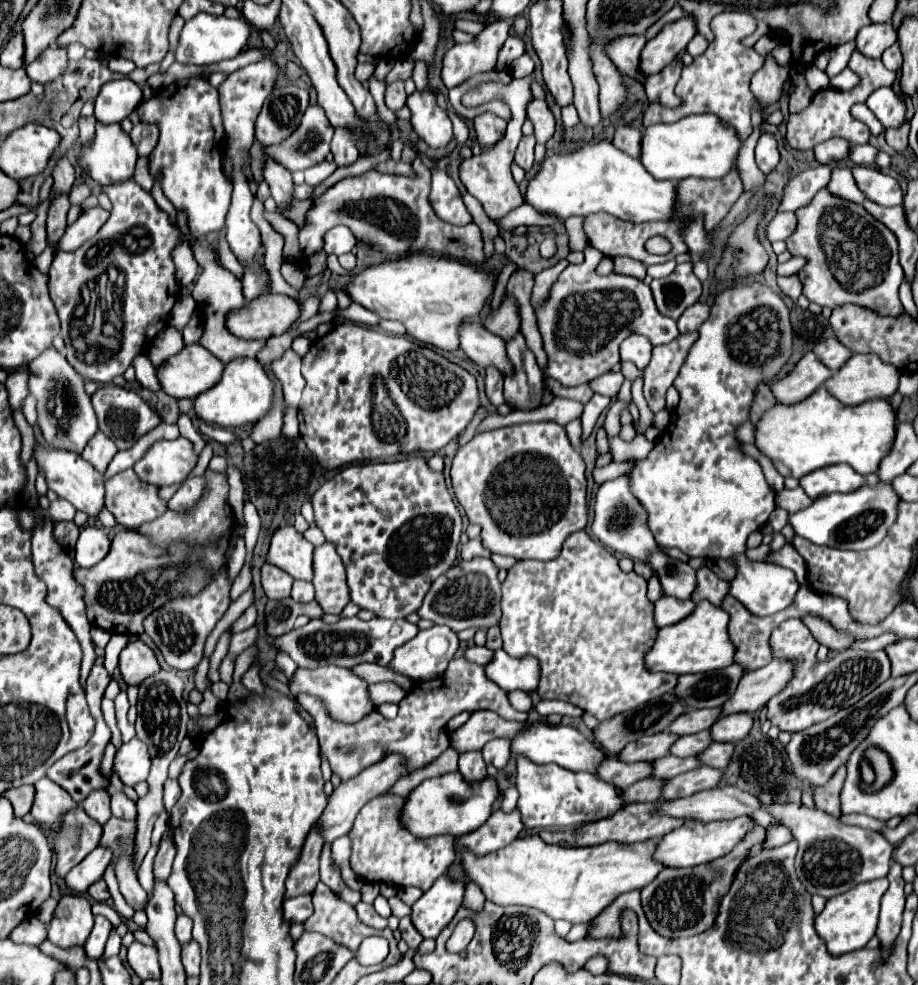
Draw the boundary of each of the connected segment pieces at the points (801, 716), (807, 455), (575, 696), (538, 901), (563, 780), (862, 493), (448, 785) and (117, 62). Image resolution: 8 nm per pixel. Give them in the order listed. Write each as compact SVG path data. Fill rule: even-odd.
M786 620L782 622L770 636L770 650L774 658L788 660L794 664L794 674L790 684L778 694L774 694L768 702L768 720L772 726L778 726L782 732L800 732L828 720L838 710L856 704L862 696L870 694L878 684L890 678L890 660L884 650L864 652L864 650L840 650L832 658L818 662L814 636L802 620Z
M820 386L816 392L812 392L806 400L800 400L796 404L774 404L764 412L764 416L754 426L754 444L756 448L774 462L776 470L786 476L806 476L806 472L814 472L818 468L830 466L830 464L850 464L858 474L870 474L878 470L878 460L890 452L894 436L896 436L896 410L886 400L868 400L860 406L844 406L834 396L826 392L824 386Z
M584 530L570 534L564 540L562 552L558 558L550 562L538 562L538 560L518 560L510 570L502 584L502 618L500 618L500 634L504 640L504 650L510 656L534 656L540 662L540 680L538 680L538 694L546 700L564 700L574 706L578 706L584 712L590 712L598 720L606 720L606 716L614 716L618 712L624 712L626 708L636 708L638 704L644 704L648 700L654 700L658 696L664 696L676 686L676 676L664 674L664 672L646 672L646 666L642 666L642 656L650 650L650 644L654 642L654 636L658 634L658 628L654 624L654 604L646 598L646 580L638 576L636 572L622 572L618 566L618 558L608 552L600 542L592 540Z
M524 836L514 844L492 852L490 856L462 856L462 864L466 868L468 880L474 880L486 900L500 904L500 906L528 906L544 912L552 920L568 920L572 924L582 924L598 916L614 896L622 892L630 892L634 888L644 888L646 882L654 880L658 872L664 870L662 864L652 860L654 842L646 840L640 844L618 844L618 842L604 842L598 846L550 846L540 836Z
M530 760L518 762L516 788L520 792L518 812L526 830L532 828L576 828L586 822L594 822L606 816L612 816L622 808L620 790L608 782L602 782L590 772L570 772L562 766L530 764Z
M878 482L876 486L864 484L862 488L848 494L828 494L814 500L812 506L796 514L790 514L788 524L792 526L794 534L814 544L842 548L842 550L866 550L878 544L886 536L890 524L894 524L896 504L898 504L898 496L890 488L890 484L882 484L882 482Z
M450 772L438 778L424 780L408 794L400 810L400 824L416 838L430 838L440 834L462 836L466 832L474 832L474 828L482 826L482 822L488 820L496 796L498 788L492 778L482 780L482 784L466 784L460 772Z
M116 56L116 58L110 58L110 60L108 60L108 68L110 68L112 72L120 72L120 74L126 76L126 74L130 74L136 66L134 66L130 60Z

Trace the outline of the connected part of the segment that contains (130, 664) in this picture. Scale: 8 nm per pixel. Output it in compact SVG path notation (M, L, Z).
M140 640L130 642L120 652L120 672L128 686L140 686L148 676L154 676L160 670L160 664L154 652Z

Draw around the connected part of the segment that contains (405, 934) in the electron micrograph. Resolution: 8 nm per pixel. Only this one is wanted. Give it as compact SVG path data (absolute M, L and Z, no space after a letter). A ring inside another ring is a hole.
M400 918L400 926L398 926L400 934L402 934L402 940L408 944L410 950L416 950L422 942L422 936L418 936L418 930L410 924L410 918Z

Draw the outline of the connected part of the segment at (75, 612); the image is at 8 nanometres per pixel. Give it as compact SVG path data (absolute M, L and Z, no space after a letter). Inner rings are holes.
M46 520L42 526L34 528L32 530L32 564L34 564L34 572L36 576L46 584L48 588L48 596L46 596L46 602L54 608L60 610L62 618L70 624L70 628L74 630L76 638L80 640L80 646L82 646L82 658L80 669L80 681L85 688L85 682L88 678L90 668L94 664L94 644L90 640L90 624L86 620L86 606L84 606L84 600L82 600L82 586L74 580L72 576L72 570L74 570L74 564L72 564L72 558L68 556L68 552L58 544L58 540L54 538L54 524L50 520Z

